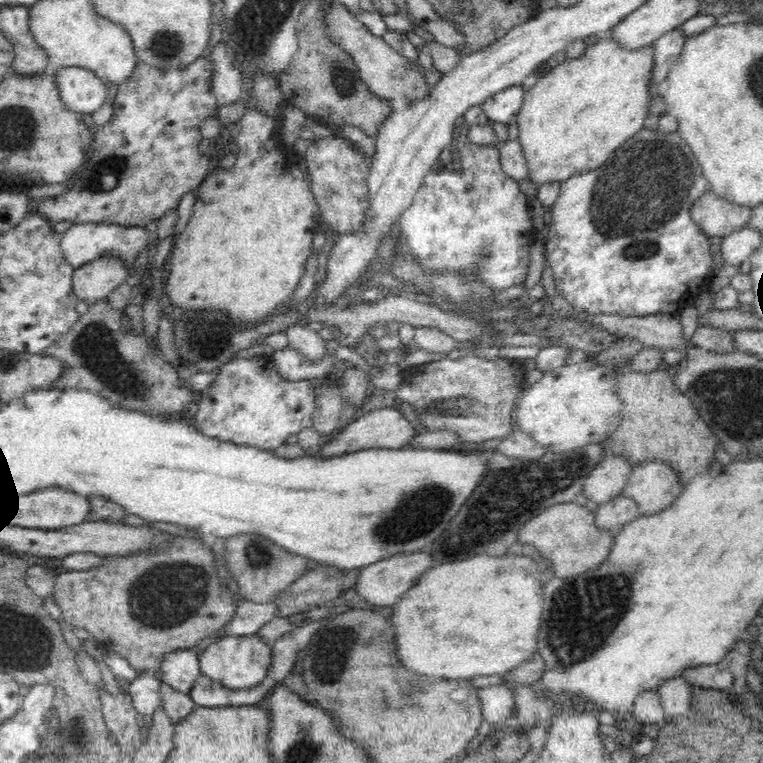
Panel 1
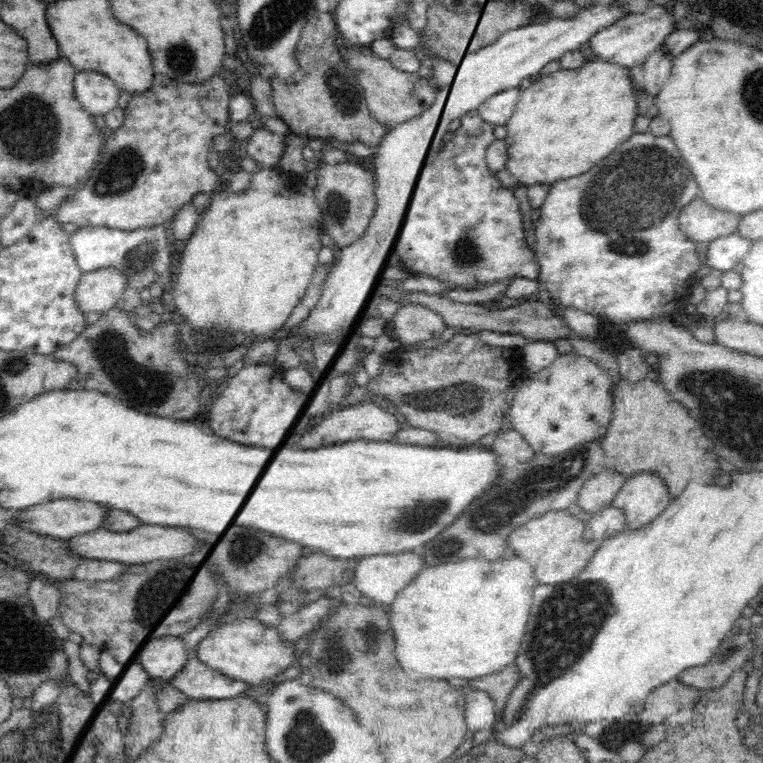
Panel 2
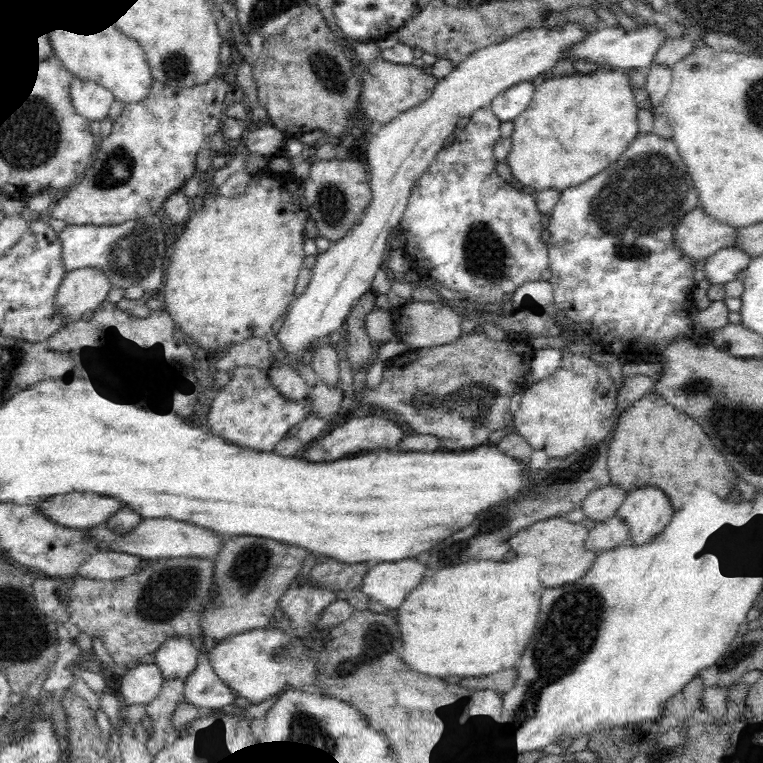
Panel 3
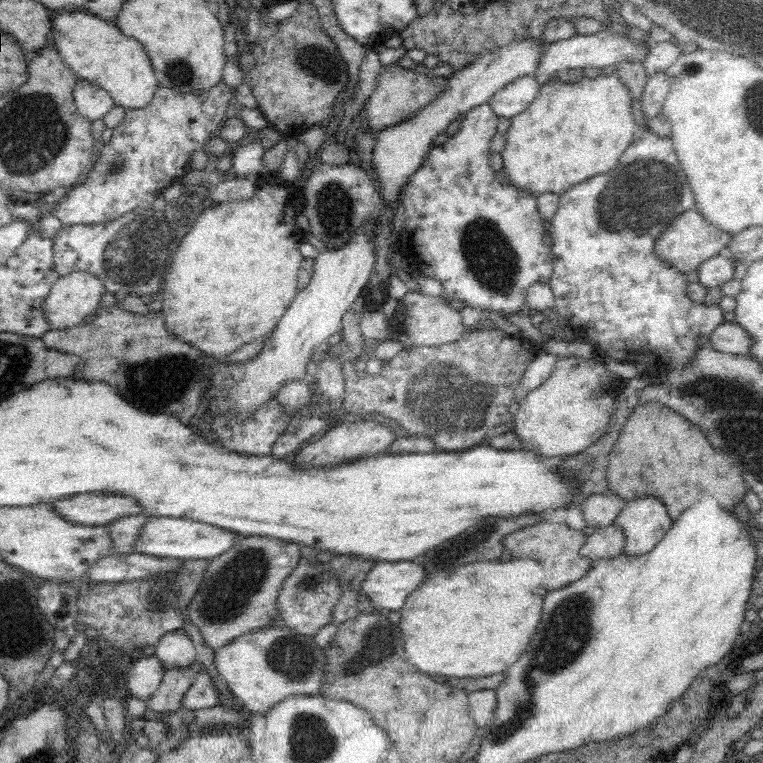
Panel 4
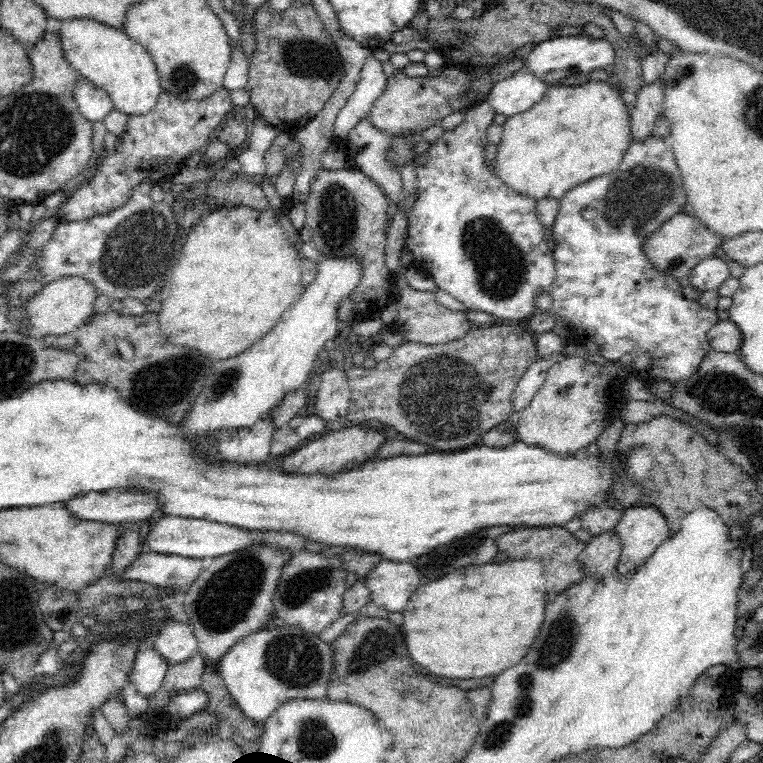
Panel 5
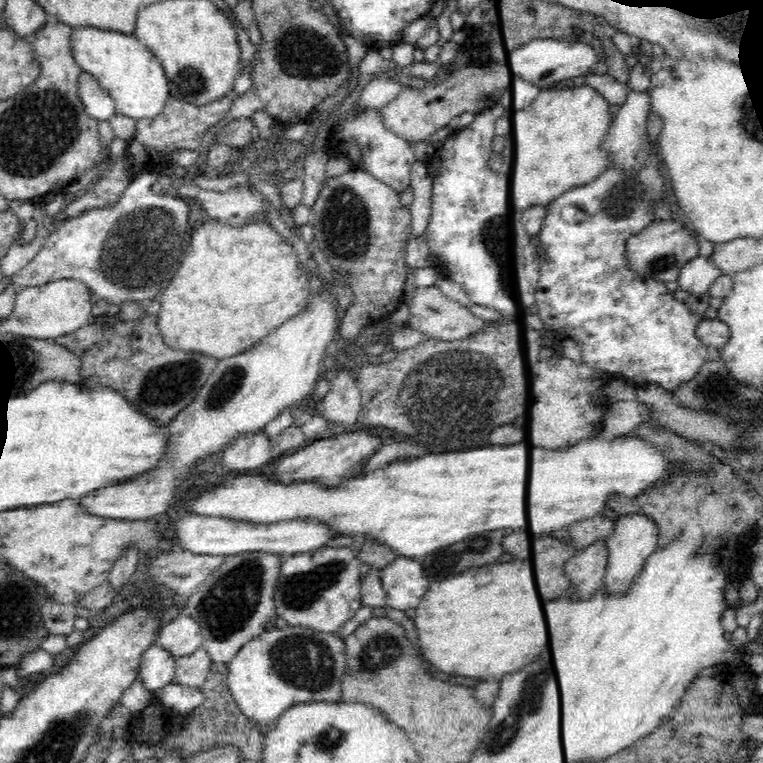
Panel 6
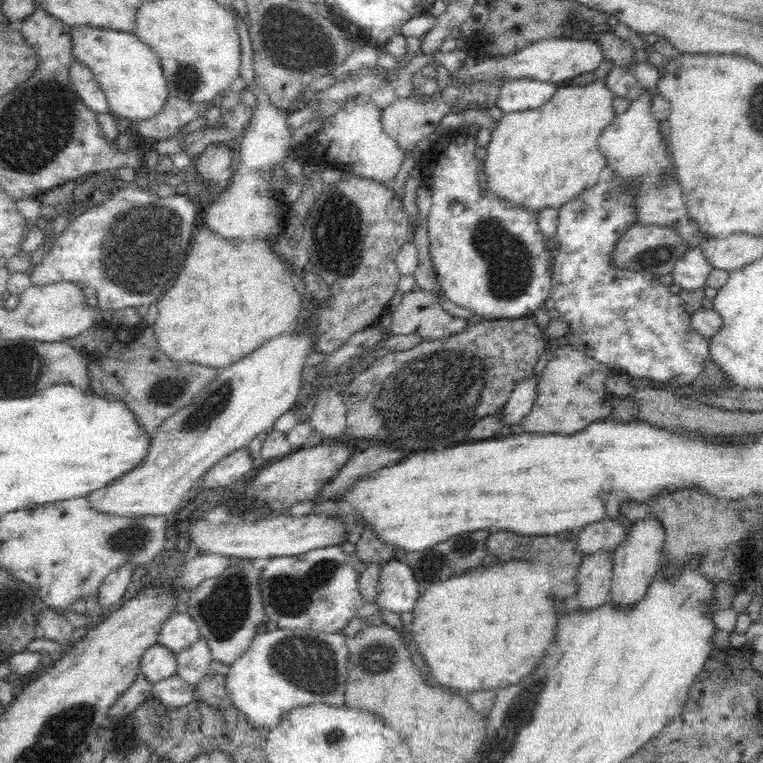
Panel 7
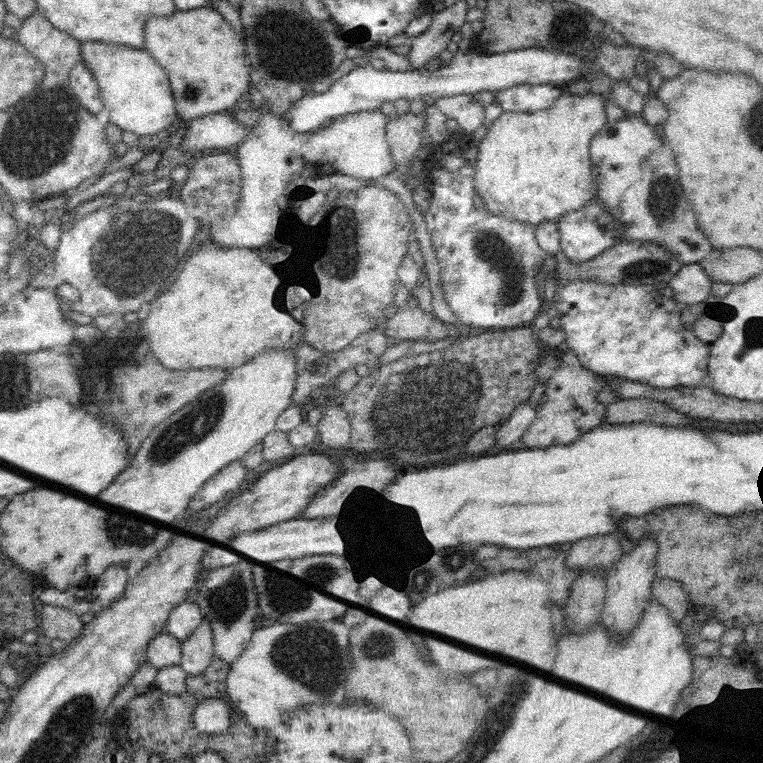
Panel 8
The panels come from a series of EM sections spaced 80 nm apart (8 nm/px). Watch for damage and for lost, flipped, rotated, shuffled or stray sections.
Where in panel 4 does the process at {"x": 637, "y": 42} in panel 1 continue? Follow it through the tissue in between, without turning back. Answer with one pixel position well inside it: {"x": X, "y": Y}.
{"x": 604, "y": 49}

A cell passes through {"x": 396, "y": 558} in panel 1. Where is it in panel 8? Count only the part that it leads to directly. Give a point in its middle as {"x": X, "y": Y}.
{"x": 391, "y": 604}

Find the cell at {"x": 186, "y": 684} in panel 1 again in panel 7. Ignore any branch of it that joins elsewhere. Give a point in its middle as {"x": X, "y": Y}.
{"x": 181, "y": 632}

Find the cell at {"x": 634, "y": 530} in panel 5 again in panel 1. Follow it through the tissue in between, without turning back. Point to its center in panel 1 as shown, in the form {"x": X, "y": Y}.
{"x": 654, "y": 486}

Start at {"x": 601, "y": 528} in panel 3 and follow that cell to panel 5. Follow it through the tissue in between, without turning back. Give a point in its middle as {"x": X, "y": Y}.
{"x": 600, "y": 557}

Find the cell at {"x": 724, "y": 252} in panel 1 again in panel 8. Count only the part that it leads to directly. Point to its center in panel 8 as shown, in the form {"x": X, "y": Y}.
{"x": 691, "y": 286}

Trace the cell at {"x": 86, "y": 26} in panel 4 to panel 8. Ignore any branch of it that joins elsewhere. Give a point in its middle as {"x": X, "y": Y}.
{"x": 135, "y": 89}

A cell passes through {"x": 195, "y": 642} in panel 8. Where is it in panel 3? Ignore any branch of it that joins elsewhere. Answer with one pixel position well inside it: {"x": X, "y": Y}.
{"x": 160, "y": 711}

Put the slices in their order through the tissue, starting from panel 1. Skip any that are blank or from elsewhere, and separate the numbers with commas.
1, 2, 3, 4, 5, 6, 7, 8

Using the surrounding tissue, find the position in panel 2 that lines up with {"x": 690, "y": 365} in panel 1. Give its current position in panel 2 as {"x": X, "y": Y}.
{"x": 685, "y": 363}

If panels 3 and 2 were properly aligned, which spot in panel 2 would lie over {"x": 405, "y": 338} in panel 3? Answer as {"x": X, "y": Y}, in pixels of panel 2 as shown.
{"x": 392, "y": 334}

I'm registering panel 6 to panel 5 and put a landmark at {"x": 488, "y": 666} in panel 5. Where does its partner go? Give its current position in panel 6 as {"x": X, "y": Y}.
{"x": 499, "y": 665}

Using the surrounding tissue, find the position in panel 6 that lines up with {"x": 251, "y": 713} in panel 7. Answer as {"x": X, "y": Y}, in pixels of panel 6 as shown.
{"x": 251, "y": 715}

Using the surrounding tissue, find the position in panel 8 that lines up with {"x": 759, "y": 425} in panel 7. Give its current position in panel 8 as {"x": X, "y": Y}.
{"x": 759, "y": 432}

